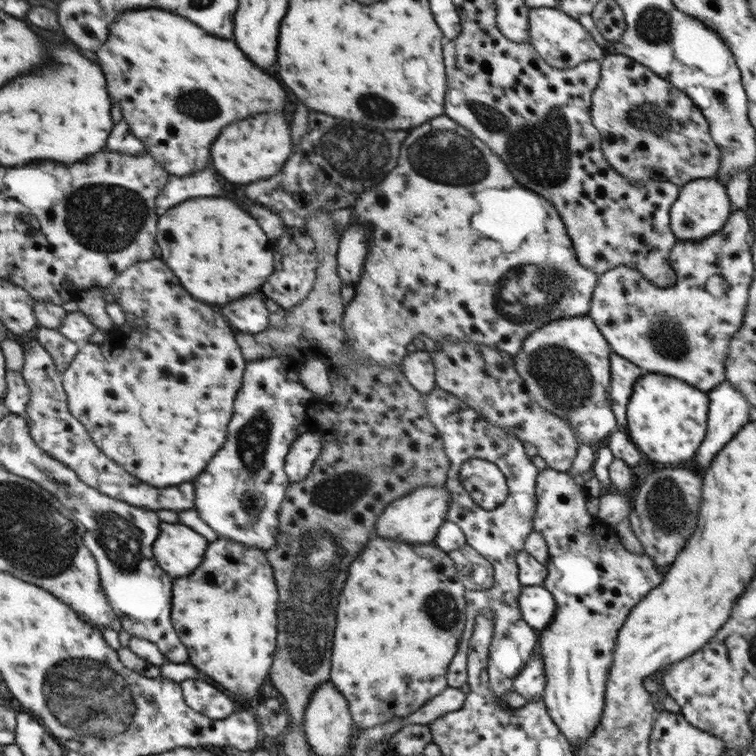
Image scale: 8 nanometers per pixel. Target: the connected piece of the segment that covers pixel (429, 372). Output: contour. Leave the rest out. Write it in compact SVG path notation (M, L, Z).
M412 350L401 364L402 372L414 389L422 394L431 393L436 388L436 366L427 351Z

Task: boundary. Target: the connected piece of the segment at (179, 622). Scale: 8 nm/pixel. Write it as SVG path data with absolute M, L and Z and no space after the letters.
M230 538L218 540L210 546L206 564L198 568L194 576L178 578L176 590L173 592L173 621L189 648L191 663L226 689L250 700L256 698L258 694L263 696L262 692L266 692L266 684L271 682L274 660L278 658L277 612L280 592L267 553L247 544L238 544L237 540Z

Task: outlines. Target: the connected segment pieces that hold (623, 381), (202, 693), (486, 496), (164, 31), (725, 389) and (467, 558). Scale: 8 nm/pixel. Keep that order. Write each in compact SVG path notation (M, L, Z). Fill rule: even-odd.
M616 353L612 354L612 413L622 426L627 424L627 406L640 374L642 370L638 366Z
M190 678L180 682L180 686L190 707L214 720L224 720L237 712L236 702L224 691L219 691L214 684Z
M474 459L461 468L460 479L473 500L482 508L492 511L507 499L507 480L493 464Z
M160 8L125 12L111 26L108 42L96 54L109 80L113 103L121 105L123 118L130 122L131 130L173 175L186 177L208 168L212 162L212 144L226 126L256 114L282 112L290 104L280 80L252 62L235 40L206 32L193 20Z
M725 380L708 393L710 400L710 436L698 452L698 468L706 472L714 456L734 438L734 434L750 420L752 405L737 386Z
M468 543L460 548L451 550L449 556L455 561L460 580L471 591L486 591L494 584L493 564L486 560L475 548Z

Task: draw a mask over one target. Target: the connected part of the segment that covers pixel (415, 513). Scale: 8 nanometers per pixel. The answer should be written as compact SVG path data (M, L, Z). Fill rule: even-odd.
M422 486L413 490L385 508L378 518L375 535L384 536L390 540L408 541L410 544L420 545L435 540L441 524L448 520L448 508L452 503L452 495L445 486Z

